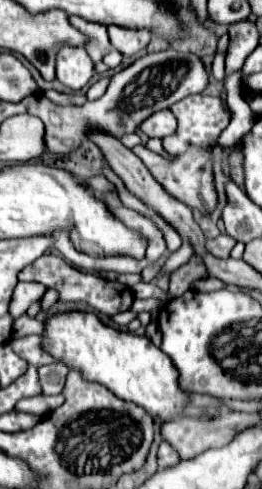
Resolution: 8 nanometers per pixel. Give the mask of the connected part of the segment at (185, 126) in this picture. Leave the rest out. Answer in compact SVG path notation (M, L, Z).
M189 95L175 105L177 107L173 113L179 121L179 129L171 137L163 139L165 151L171 153L175 159L165 161L157 153L145 149L145 145L137 145L137 147L133 147L133 151L149 167L153 177L167 189L167 193L171 193L177 201L183 201L185 205L201 209L201 211L213 211L213 207L217 203L217 193L213 189L209 143L213 143L219 137L219 133L229 125L229 113L225 111L221 97Z

